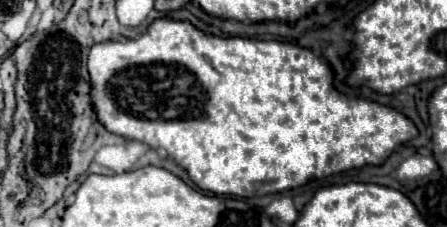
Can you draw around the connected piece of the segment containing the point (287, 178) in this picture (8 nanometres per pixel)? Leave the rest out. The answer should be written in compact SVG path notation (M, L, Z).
M168 18L154 20L146 34L142 34L136 40L128 42L104 42L104 44L94 44L88 56L88 70L92 76L92 102L96 104L96 114L100 116L100 122L108 128L108 132L126 136L130 140L140 140L146 142L150 148L164 148L176 164L186 168L188 176L192 182L208 192L214 192L218 196L240 196L240 198L250 198L250 196L266 196L266 194L278 194L284 190L292 190L298 186L308 184L310 180L320 180L330 174L338 174L344 170L352 168L362 168L362 166L382 166L386 158L404 142L410 142L412 138L418 136L418 130L414 122L404 116L402 112L382 106L372 100L360 100L360 98L350 98L334 88L332 82L332 68L320 60L312 50L288 44L288 42L276 42L276 40L252 40L252 38L216 38L216 36L206 36L204 32L196 30L190 22L176 22Z

